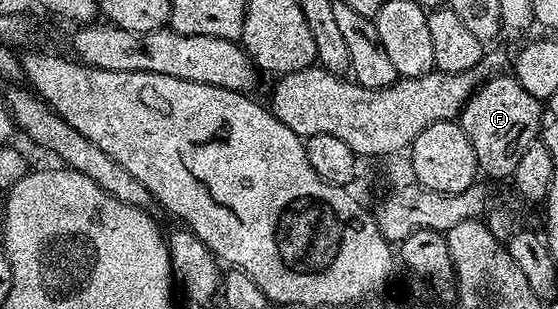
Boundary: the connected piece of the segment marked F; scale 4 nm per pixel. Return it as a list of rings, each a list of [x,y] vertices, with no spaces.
[[[500,73],[495,77],[483,83],[476,88],[476,92],[469,97],[464,108],[458,116],[460,128],[470,137],[470,145],[474,145],[474,157],[476,158],[477,168],[484,171],[492,179],[507,180],[518,169],[518,160],[521,159],[522,153],[534,142],[537,142],[538,136],[542,131],[542,103],[526,89],[511,74]]]

